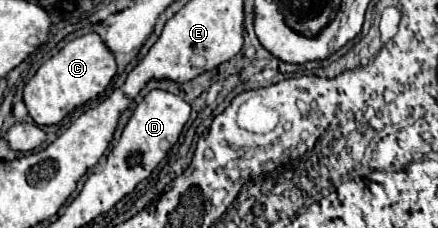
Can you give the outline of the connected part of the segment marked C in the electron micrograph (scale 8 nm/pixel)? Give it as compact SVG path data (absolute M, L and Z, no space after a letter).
M88 33L70 41L60 53L56 53L36 71L36 75L24 87L24 103L30 117L38 125L54 125L60 123L78 105L84 105L86 101L102 95L114 75L114 55L104 45L98 33Z

